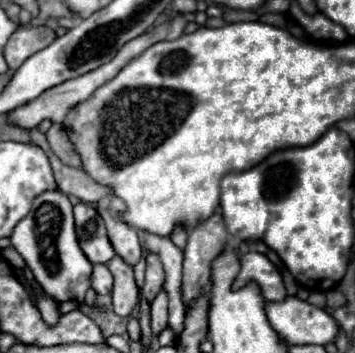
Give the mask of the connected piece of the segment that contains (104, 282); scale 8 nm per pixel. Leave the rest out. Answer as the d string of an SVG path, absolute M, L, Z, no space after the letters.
M95 264L93 266L91 286L95 288L97 294L109 294L113 290L113 276L111 276L111 272L105 264Z

